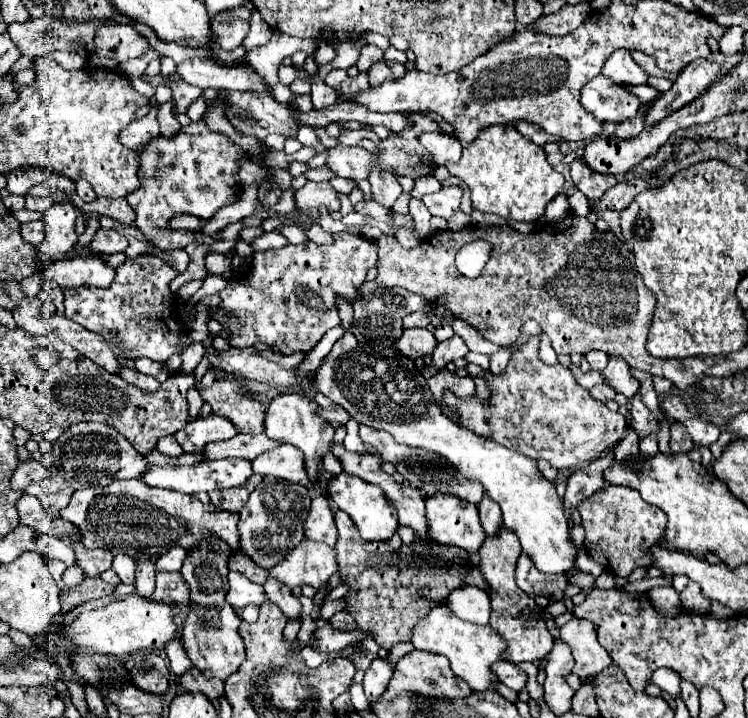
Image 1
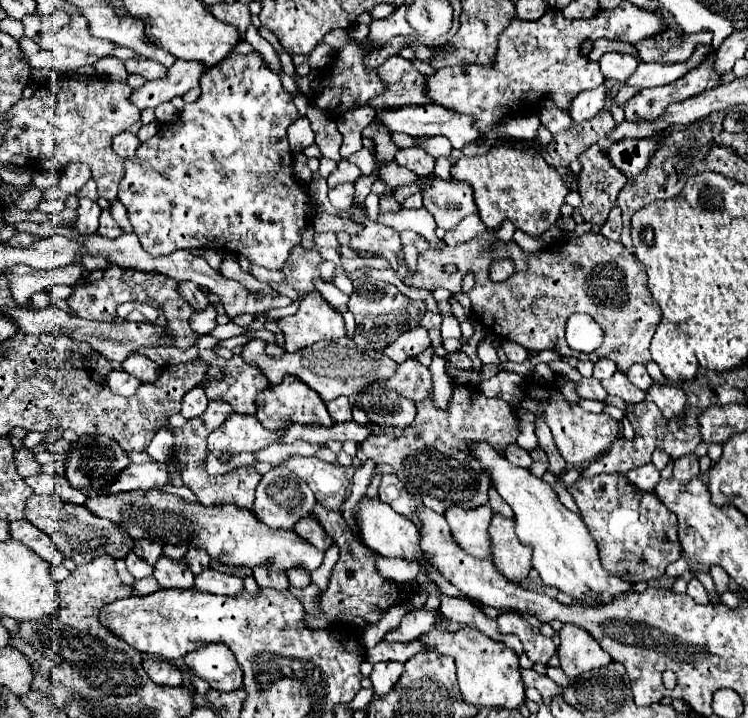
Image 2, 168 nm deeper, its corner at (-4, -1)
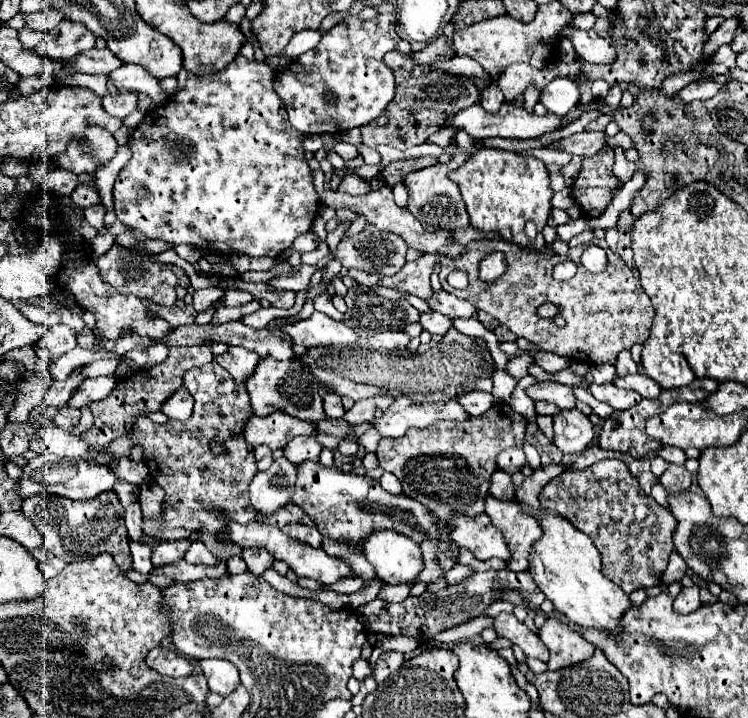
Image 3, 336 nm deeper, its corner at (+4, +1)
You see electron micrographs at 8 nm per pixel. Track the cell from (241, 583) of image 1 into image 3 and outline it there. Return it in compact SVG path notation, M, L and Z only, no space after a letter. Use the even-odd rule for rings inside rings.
M176 561L174 565L164 565L164 567L154 567L152 573L154 575L168 575L172 577L174 581L182 581L182 583L188 583L188 581L198 581L198 579L216 579L216 577L222 577L226 571L226 565L224 563L218 563L216 567L208 567L208 565L190 565L186 561Z

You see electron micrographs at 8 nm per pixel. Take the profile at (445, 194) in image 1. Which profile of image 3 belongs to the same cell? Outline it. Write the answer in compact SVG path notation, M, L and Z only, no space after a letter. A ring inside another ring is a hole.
M432 165L420 171L414 171L410 175L404 177L404 185L408 189L408 205L406 209L422 223L422 225L432 225L438 229L460 229L460 227L468 227L468 213L464 209L464 201L460 197L460 189L454 181L448 179L448 165Z

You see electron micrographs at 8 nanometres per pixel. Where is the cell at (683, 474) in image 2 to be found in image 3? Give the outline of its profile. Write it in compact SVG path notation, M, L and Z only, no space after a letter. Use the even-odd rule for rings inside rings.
M670 465L668 471L660 477L660 483L668 493L680 493L690 489L692 475L686 471L684 465Z

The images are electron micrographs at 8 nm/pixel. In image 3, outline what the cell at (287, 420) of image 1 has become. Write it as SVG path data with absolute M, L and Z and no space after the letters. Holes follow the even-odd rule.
M264 357L258 363L256 371L246 379L246 387L250 393L252 409L260 417L268 417L274 411L282 411L298 419L310 419L310 421L326 419L326 413L322 409L320 381L308 369L304 369L302 361L298 359L278 361L274 357Z

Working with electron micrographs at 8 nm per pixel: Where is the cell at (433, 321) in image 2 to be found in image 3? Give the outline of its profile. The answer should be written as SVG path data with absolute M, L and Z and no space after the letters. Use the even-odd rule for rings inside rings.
M422 313L420 325L432 335L446 335L446 331L452 327L452 319L442 313Z

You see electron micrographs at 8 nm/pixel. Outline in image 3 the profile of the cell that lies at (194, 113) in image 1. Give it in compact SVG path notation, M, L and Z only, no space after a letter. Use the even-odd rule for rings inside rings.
M124 63L118 69L114 69L108 77L118 89L142 91L142 93L150 95L154 105L164 105L164 101L168 101L168 93L164 93L160 89L158 81L154 77L148 77L148 73L144 73L144 69L140 69L140 65Z

